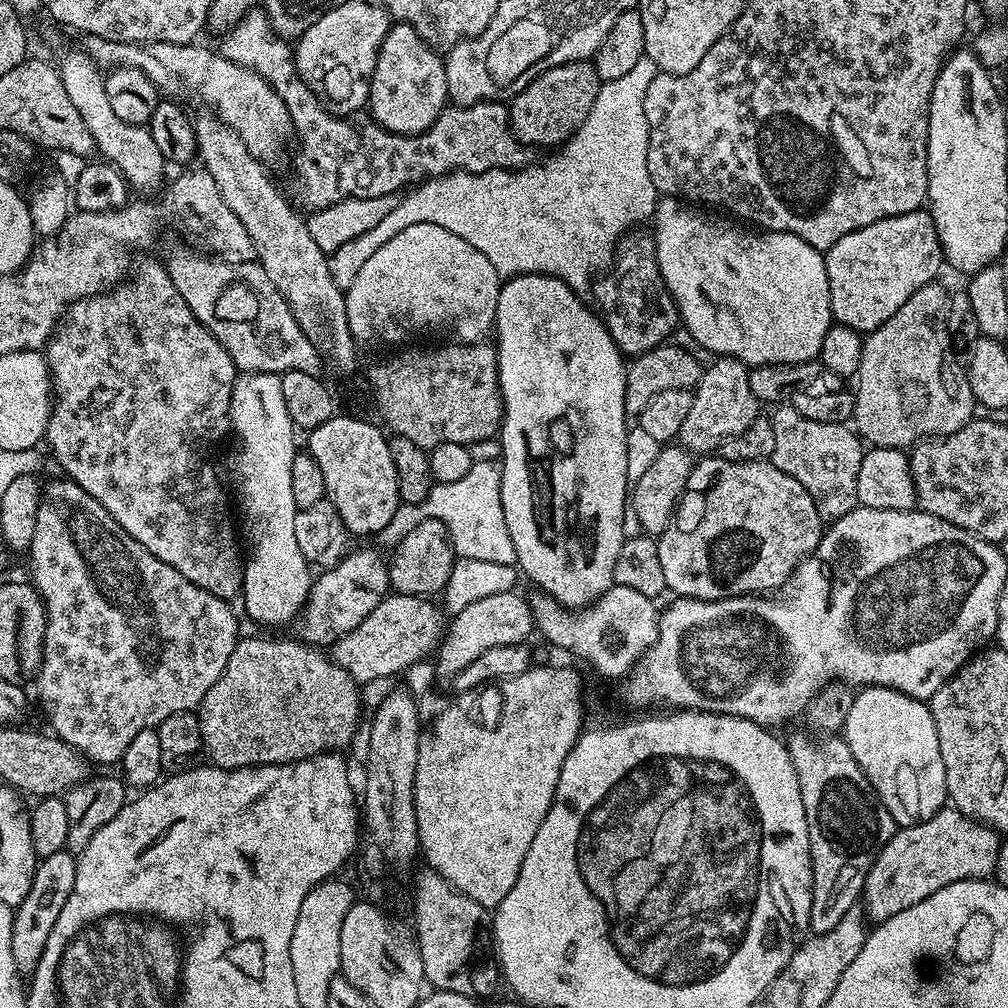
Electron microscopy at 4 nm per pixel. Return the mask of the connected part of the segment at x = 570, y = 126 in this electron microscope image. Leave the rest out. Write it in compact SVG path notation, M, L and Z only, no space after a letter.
M591 59L554 66L538 74L534 82L530 82L517 96L512 97L508 104L508 127L521 144L533 149L563 146L582 126L582 122L586 122L594 106L594 98L598 98L601 83L596 65Z

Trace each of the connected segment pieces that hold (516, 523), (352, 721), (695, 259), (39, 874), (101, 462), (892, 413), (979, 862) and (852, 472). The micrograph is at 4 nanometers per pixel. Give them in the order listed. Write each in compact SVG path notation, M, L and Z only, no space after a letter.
M525 272L522 276L505 279L498 294L498 310L494 325L494 347L496 365L500 375L500 397L504 399L504 420L500 423L500 497L506 524L514 542L516 564L536 583L535 587L547 596L553 596L565 608L579 610L593 604L607 588L614 583L614 562L618 562L618 550L625 542L624 521L626 505L630 500L630 485L626 474L626 438L630 427L624 411L624 391L626 390L626 360L618 346L610 338L603 319L591 307L580 301L557 276L544 276L540 272Z
M252 636L249 640L244 639L237 639L234 654L230 654L230 662L226 662L226 670L222 670L218 682L214 682L214 686L210 686L210 690L206 690L206 698L202 698L198 709L204 752L212 759L209 761L218 768L254 768L257 764L293 764L295 760L310 760L329 750L347 749L357 735L356 727L360 724L361 685L357 684L354 678L350 678L350 674L346 670L342 670L342 666L334 663L327 651L307 642L301 642L296 638L293 640L267 640L264 636Z
M664 196L657 203L654 213L656 220L656 265L660 268L662 278L670 290L670 294L676 299L676 311L679 319L688 327L688 332L708 352L716 352L717 357L733 356L736 360L743 360L749 366L758 364L801 364L807 360L815 360L822 350L822 338L826 338L826 330L832 327L832 307L830 306L830 286L828 275L824 265L824 256L815 248L810 246L802 238L798 238L789 232L769 232L767 230L749 230L747 227L735 228L724 220L711 220L707 211L693 206L674 196Z
M65 850L58 854L43 857L37 863L34 882L30 882L30 890L26 898L12 913L12 937L10 946L14 954L16 971L21 977L31 977L32 969L36 967L36 959L44 948L46 938L50 938L50 930L54 922L58 922L58 914L62 914L62 906L68 904L70 894L74 890L77 857Z
M144 260L137 266L136 273L134 272L135 268L127 279L117 283L111 290L73 300L56 326L55 332L49 337L46 345L46 359L48 372L52 376L54 403L48 419L46 445L48 444L49 450L52 451L53 458L60 463L60 468L64 471L61 473L78 486L82 486L82 490L86 490L90 498L98 498L98 502L106 506L109 514L135 540L142 542L142 546L146 546L150 554L174 566L184 578L190 578L190 582L194 582L196 586L202 586L202 590L210 594L225 598L239 597L244 587L242 544L240 552L240 544L236 541L236 528L232 525L233 505L230 503L229 493L228 496L224 493L224 488L216 477L216 468L212 465L212 451L230 436L231 394L238 377L238 369L228 351L218 342L218 338L214 338L214 334L207 326L198 322L198 318L194 318L190 306L186 306L186 298L178 294L168 269L163 263Z
M933 282L914 290L902 306L882 326L864 336L862 346L862 366L854 377L854 395L856 398L856 415L854 428L869 445L877 448L911 449L925 438L943 438L962 430L974 418L972 411L978 405L970 390L968 373L965 365L956 361L952 353L954 338L948 329L950 318L949 289L944 289L940 282Z
M951 806L941 808L934 818L909 828L900 828L880 848L876 861L870 866L870 874L866 874L862 907L869 921L879 922L894 918L894 914L902 914L902 910L910 910L910 906L918 906L930 894L938 894L946 886L963 880L983 880L991 877L996 870L998 850L1002 836L988 824L980 824L968 816L962 815Z
M788 402L773 412L776 413L771 413L770 419L774 426L774 454L770 462L790 474L790 478L802 482L821 521L831 522L854 511L858 507L858 466L862 466L866 451L861 437L848 424L810 422L810 418L802 418Z

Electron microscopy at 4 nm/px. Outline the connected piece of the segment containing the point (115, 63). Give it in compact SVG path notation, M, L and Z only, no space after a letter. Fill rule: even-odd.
M97 36L87 37L82 44L83 51L102 70L114 68L141 68L154 81L161 79L165 72L176 80L181 80L188 88L200 95L205 109L211 110L221 122L234 130L242 138L242 146L254 154L254 158L265 166L272 163L284 152L284 140L291 141L294 133L292 119L286 110L286 102L272 87L249 68L230 62L219 51L199 48L199 43L191 44L131 44L117 40L103 40Z

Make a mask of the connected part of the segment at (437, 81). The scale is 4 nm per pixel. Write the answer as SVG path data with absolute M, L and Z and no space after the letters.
M403 22L393 23L386 38L382 38L382 46L374 62L366 105L372 119L377 120L381 128L391 132L417 136L436 121L448 103L444 56L437 49L431 48L420 37L418 30L414 30L414 26Z

